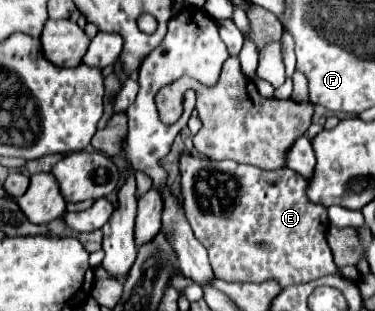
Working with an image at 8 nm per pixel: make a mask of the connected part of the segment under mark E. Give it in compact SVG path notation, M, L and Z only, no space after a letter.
M181 156L181 188L183 188L183 206L185 206L185 214L187 220L191 222L191 228L197 236L197 240L207 248L209 252L209 260L213 266L213 272L217 278L227 280L227 282L267 282L267 280L275 280L279 282L281 288L289 288L293 284L305 284L311 280L317 280L321 276L327 274L341 274L343 278L357 282L359 280L359 272L357 268L337 268L333 258L331 258L331 248L327 244L327 228L329 228L329 216L327 216L327 208L319 206L319 204L311 204L305 196L305 188L307 188L307 178L303 178L301 174L297 174L295 170L289 168L277 168L277 170L261 170L257 166L249 166L249 164L237 164L233 160L209 160L209 158L197 158L197 156Z

